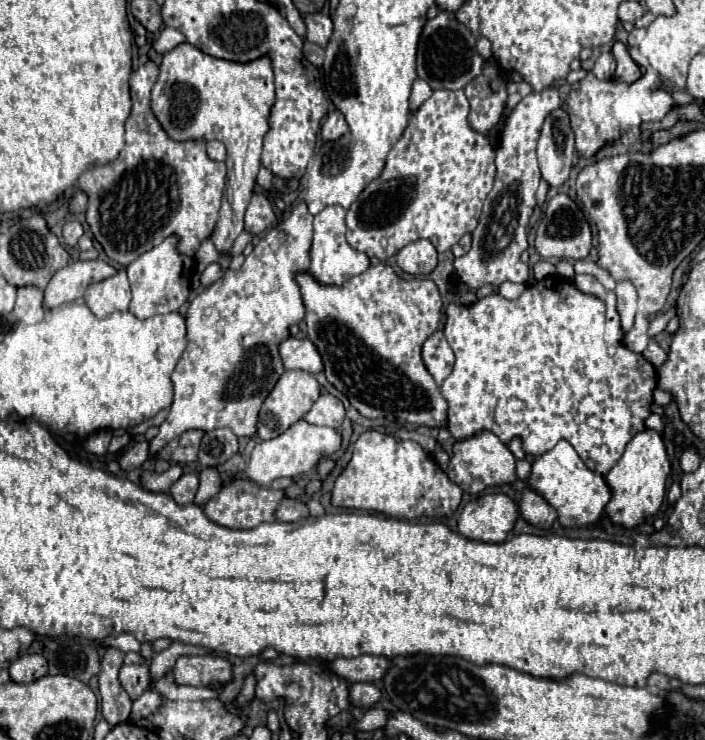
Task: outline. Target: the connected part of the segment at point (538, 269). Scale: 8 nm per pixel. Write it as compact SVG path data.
M539 261L539 263L535 265L535 269L533 269L535 279L545 279L547 275L553 275L553 273L555 273L555 265L549 263L549 261Z

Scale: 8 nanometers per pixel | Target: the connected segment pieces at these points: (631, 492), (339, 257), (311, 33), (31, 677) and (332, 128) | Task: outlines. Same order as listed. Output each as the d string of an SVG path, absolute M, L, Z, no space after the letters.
M653 429L635 435L627 443L623 457L605 475L605 481L611 489L611 499L605 505L605 515L611 519L611 523L621 525L625 529L633 529L641 525L647 517L655 515L665 499L665 483L669 471L671 467L663 439Z
M341 205L325 207L319 215L315 215L315 235L311 245L311 267L309 273L319 281L321 285L343 285L347 277L361 275L369 267L369 257L365 253L355 251L345 241L345 209Z
M325 13L305 15L305 25L307 25L307 41L317 43L321 47L325 47L329 43L329 37L333 31L333 23L331 23L329 15L325 15Z
M37 653L23 655L9 665L9 673L15 683L31 683L47 675L47 659Z
M333 111L325 117L323 121L323 127L321 127L321 137L323 141L335 141L339 139L343 133L347 133L349 127L347 127L347 121L343 117L341 111Z

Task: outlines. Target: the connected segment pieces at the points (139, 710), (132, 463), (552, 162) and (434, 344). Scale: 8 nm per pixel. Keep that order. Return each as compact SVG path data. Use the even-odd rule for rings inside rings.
M145 691L139 699L133 701L133 707L131 707L131 715L129 715L129 721L139 721L139 719L145 719L149 713L153 713L157 707L161 705L161 695L155 693L155 691Z
M141 441L141 443L135 443L131 449L127 449L121 459L119 459L119 465L123 471L131 471L135 467L141 467L149 457L149 443L147 441Z
M563 109L553 111L541 129L537 157L541 167L541 177L549 187L561 187L573 167L575 141L569 125L569 115Z
M435 331L423 343L421 357L423 357L423 363L429 369L429 373L433 375L437 385L443 383L443 379L451 373L451 365L455 363L453 351L451 351L451 347L449 347L449 343L441 331Z

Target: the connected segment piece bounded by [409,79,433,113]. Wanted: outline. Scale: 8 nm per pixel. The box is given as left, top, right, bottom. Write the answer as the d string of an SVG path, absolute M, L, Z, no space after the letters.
M417 79L413 83L413 91L411 91L411 97L409 97L409 111L415 113L415 109L419 109L419 105L431 97L431 87L423 81L423 79Z

